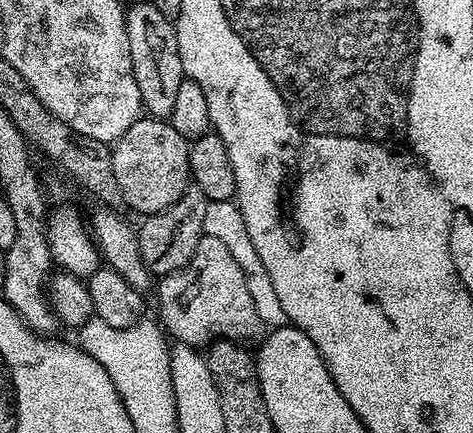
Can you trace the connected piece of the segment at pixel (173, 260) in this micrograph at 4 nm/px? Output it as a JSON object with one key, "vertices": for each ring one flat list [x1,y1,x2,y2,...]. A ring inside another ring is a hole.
{"vertices":[[189,184,188,189,170,207,160,213,149,213,138,225,140,238,140,254,142,263,153,275,167,275,185,269,194,255,194,247,198,247,201,237,204,236,206,223,206,207,208,197,202,195,197,185]]}

